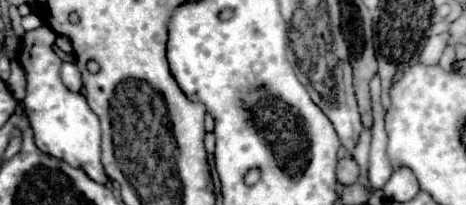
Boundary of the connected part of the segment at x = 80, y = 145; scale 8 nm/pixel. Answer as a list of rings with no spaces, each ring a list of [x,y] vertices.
[[[42,25],[38,29],[24,33],[20,51],[18,51],[18,63],[22,65],[22,69],[26,73],[26,97],[22,103],[24,103],[24,113],[32,125],[32,131],[34,131],[34,143],[42,153],[48,153],[52,157],[66,161],[68,165],[74,165],[76,169],[82,169],[92,181],[106,183],[108,177],[100,163],[100,121],[98,121],[96,113],[88,107],[86,97],[82,93],[74,93],[74,91],[66,89],[66,85],[62,83],[62,79],[60,79],[62,61],[52,49],[54,39],[56,39],[56,33],[48,25]]]

